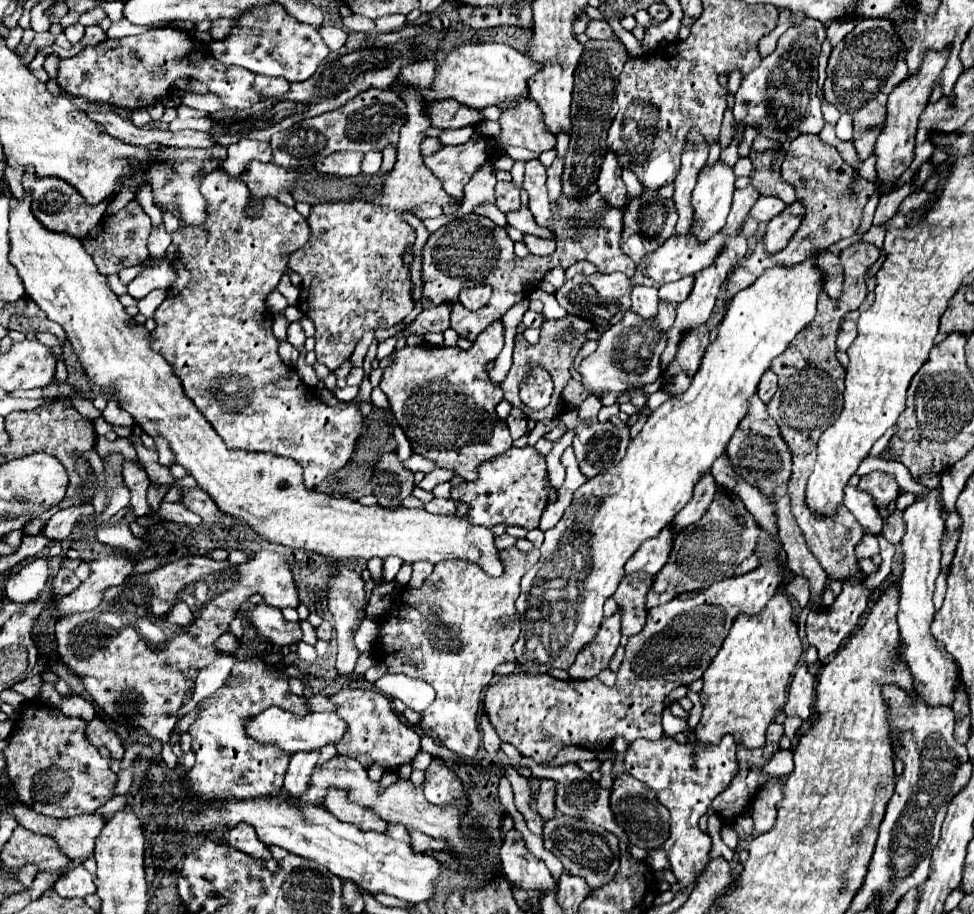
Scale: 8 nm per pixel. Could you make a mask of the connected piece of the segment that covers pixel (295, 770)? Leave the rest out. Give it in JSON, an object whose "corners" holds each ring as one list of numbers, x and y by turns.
{"corners":[[310,751,310,753,294,753,290,759,290,767,284,779,286,791,294,797,302,797,302,793,310,787,310,777,314,771,314,765,318,761,320,751]]}

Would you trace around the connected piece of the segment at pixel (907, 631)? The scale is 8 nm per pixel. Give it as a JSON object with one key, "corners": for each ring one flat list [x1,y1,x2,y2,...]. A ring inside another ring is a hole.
{"corners":[[932,489,932,493,924,499,918,499,914,505,910,505,904,511,904,523,906,531,902,537,902,551,904,551,904,571,900,577,900,591,898,591,898,627,900,637,906,643,904,657,912,671,916,693,924,697,928,705,950,705,954,701,956,683,958,683,958,667,954,665,954,659,942,649,942,643,934,639,930,633,930,625,934,621,934,605,932,605,932,593,934,593,934,581,940,573,940,539,944,531,944,519,942,519,942,505,938,503,938,489]]}

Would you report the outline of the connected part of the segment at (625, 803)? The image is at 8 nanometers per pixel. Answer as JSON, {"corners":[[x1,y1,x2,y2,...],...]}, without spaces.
{"corners":[[624,773,624,775,614,779,610,805,612,805,612,811,616,813,618,825,626,831,632,845,642,847,642,849,660,849,664,845,664,841,668,839,668,835,670,835,668,809,658,803,656,793,648,785,636,781,632,775]]}

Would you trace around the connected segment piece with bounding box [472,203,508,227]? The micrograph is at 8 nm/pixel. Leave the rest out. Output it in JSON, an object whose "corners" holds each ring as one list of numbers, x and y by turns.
{"corners":[[482,203,482,205,476,205,474,209,472,209,476,215,484,215,484,217,488,217,488,219,492,219,496,225,500,225,500,227,508,227,508,221,506,221,506,215,496,207,496,205,492,205,492,203]]}

